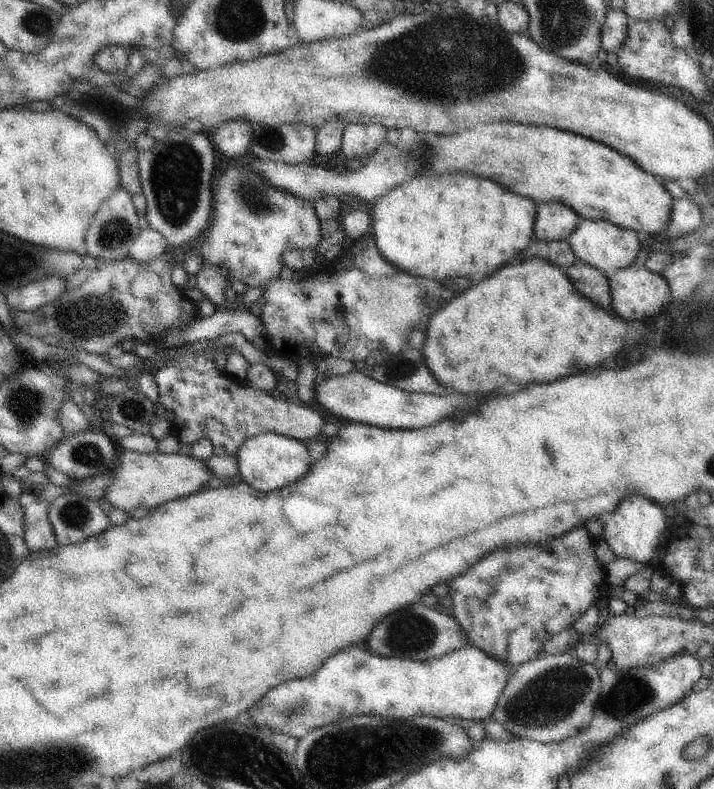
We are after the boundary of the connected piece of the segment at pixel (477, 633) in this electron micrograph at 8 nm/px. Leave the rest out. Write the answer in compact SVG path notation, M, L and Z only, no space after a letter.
M578 528L568 536L554 540L550 554L540 548L512 548L484 558L476 568L472 568L472 572L450 584L450 598L454 602L454 614L462 622L470 644L494 660L502 661L513 676L524 663L538 658L548 640L583 618L596 598L605 594L606 578L605 567L596 559L592 538L586 528Z

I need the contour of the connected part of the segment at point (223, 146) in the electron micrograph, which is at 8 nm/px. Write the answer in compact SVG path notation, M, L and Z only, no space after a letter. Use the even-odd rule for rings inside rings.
M226 121L211 132L213 146L222 150L226 156L241 159L249 156L249 144L253 137L253 128L248 121Z

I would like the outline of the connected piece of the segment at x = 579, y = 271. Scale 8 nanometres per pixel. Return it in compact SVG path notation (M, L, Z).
M584 262L575 264L566 272L580 294L584 294L590 302L600 304L600 308L611 308L611 286L607 274Z

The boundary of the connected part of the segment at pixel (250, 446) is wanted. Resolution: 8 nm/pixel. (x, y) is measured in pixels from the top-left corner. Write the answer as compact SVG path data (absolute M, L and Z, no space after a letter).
M260 433L245 440L239 446L236 456L241 481L260 492L280 490L300 480L300 476L304 476L312 464L305 443L274 433Z

